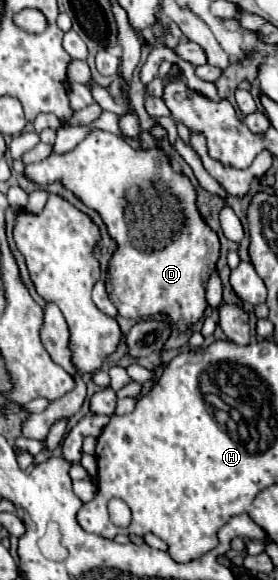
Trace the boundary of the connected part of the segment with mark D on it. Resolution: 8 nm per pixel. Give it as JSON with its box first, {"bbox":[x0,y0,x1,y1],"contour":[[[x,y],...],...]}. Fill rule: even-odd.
{"bbox":[23,129,219,329],"contour":[[[93,129],[75,149],[27,165],[23,175],[39,187],[59,181],[101,215],[117,243],[105,287],[121,317],[145,319],[165,313],[183,329],[201,319],[207,307],[205,285],[219,259],[219,237],[199,215],[191,179],[173,169],[165,151],[135,149],[119,135]]]}

